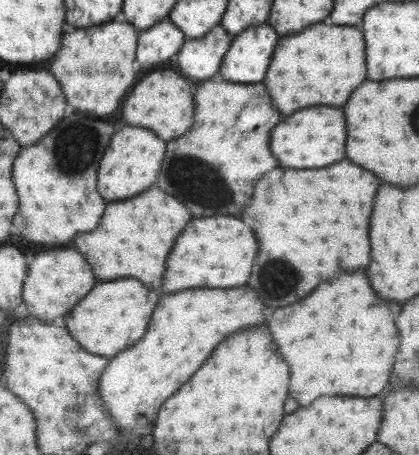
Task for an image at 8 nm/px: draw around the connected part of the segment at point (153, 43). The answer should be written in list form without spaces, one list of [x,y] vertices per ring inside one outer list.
[[[171,20],[158,22],[139,36],[139,64],[143,68],[159,68],[185,44],[183,31]]]

